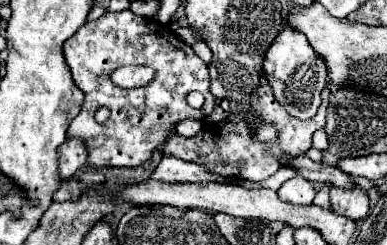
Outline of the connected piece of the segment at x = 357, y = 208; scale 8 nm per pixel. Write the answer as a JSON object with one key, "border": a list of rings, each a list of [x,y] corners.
{"border":[[[330,185],[330,201],[332,201],[332,209],[336,213],[346,215],[354,221],[364,219],[370,211],[368,193],[360,185],[354,185],[352,189],[342,189],[342,187]]]}

